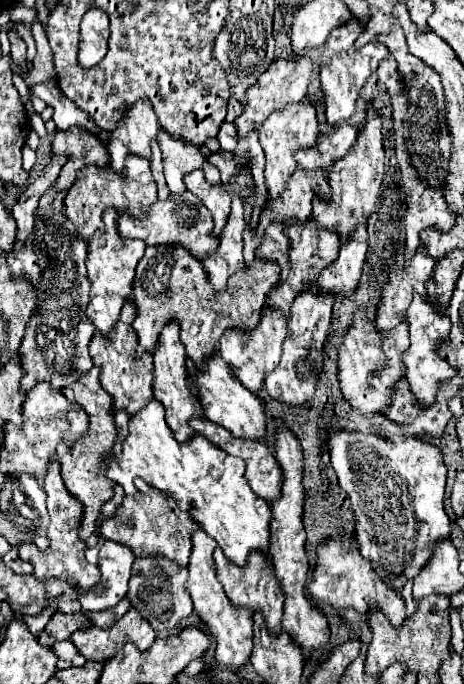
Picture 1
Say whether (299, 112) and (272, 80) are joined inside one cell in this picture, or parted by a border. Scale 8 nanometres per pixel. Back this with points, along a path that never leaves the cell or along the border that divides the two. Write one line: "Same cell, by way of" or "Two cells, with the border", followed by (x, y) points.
Two cells, with the border (258, 129), (274, 111), (287, 107), (291, 102), (307, 100)

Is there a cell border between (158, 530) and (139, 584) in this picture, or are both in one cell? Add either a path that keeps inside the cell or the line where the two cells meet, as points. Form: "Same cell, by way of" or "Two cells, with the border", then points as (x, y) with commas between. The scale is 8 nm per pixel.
Two cells, with the border (136, 557), (162, 554), (165, 558), (171, 559), (173, 562), (176, 562), (178, 565), (180, 565), (180, 567), (187, 567)

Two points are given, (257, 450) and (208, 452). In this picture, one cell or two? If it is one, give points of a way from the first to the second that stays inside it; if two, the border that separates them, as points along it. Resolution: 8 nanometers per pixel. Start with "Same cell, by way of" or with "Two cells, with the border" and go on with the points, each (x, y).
Two cells, with the border (195, 432), (207, 437), (214, 445), (223, 449), (226, 453), (241, 457), (245, 461), (244, 475), (248, 480), (250, 489), (256, 495), (269, 502)

